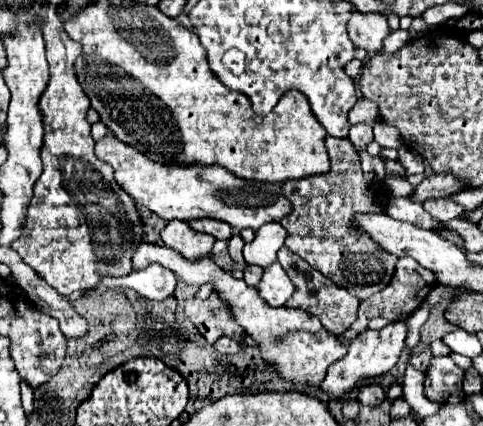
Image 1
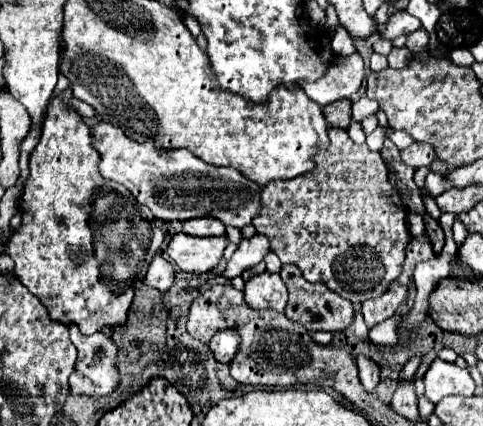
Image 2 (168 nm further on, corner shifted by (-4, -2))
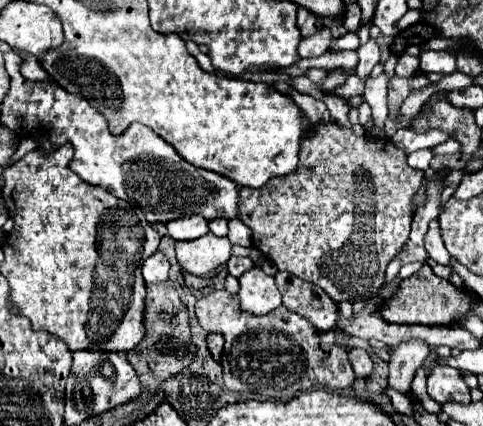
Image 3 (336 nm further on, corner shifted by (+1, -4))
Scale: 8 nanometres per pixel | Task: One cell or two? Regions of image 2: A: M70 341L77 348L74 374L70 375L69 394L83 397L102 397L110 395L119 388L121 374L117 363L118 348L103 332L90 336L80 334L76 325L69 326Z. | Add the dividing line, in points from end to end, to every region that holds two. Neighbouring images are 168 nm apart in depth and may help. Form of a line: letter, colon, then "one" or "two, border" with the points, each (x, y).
A: one

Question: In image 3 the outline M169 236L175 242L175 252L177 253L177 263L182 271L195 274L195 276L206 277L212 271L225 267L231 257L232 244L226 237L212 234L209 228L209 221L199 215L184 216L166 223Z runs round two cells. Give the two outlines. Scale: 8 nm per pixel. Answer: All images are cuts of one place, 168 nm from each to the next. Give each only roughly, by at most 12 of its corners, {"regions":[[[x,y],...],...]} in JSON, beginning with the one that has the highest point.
{"regions":[[[199,215],[166,223],[175,241],[209,234],[209,221]],[[209,234],[176,241],[182,271],[206,277],[225,267],[232,244]]]}

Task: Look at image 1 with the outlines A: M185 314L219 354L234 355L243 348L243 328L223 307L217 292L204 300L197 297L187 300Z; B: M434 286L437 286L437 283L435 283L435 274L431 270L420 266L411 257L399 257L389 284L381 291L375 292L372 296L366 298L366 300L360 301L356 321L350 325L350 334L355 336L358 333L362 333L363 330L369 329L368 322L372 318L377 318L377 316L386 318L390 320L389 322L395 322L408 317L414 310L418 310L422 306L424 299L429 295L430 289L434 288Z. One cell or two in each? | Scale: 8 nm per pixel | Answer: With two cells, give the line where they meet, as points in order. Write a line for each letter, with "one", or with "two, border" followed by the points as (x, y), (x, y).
A: two, border (214, 344), (222, 335), (228, 335), (242, 344)
B: one

